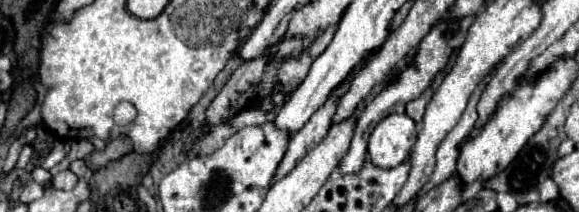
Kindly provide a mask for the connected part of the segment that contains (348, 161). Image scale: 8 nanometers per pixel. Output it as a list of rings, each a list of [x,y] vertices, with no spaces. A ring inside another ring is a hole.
[[[445,23],[435,25],[435,27],[429,31],[429,35],[419,43],[417,53],[415,53],[411,65],[407,65],[407,67],[401,71],[397,83],[385,85],[383,91],[379,91],[379,93],[361,109],[361,113],[357,113],[357,127],[355,127],[355,135],[353,135],[353,141],[351,141],[351,149],[349,149],[349,153],[343,157],[343,161],[339,163],[339,173],[343,173],[343,175],[345,175],[345,173],[357,173],[357,171],[361,169],[363,161],[365,161],[367,141],[369,141],[369,135],[371,135],[371,131],[375,129],[375,125],[377,125],[381,119],[385,119],[387,115],[391,115],[391,113],[404,111],[406,104],[409,103],[409,101],[413,101],[413,99],[417,99],[417,97],[429,87],[429,83],[433,81],[433,77],[437,75],[437,71],[441,71],[441,69],[445,67],[445,63],[447,63],[447,59],[449,59],[449,55],[451,55],[451,49],[447,47],[449,37],[445,35],[445,31],[447,31]]]

